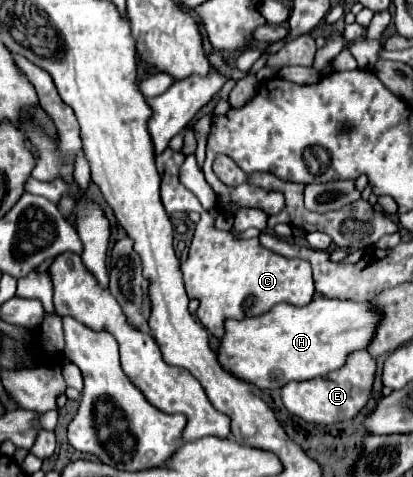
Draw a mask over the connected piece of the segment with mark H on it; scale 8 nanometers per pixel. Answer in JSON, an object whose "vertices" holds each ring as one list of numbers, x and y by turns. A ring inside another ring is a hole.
{"vertices":[[319,296,301,308,279,304,259,316,251,316,243,320,227,318,225,334,219,338,217,360,227,372,231,372,239,380,255,384,261,390,271,390,271,388,277,390,291,380,311,380,341,368,349,352,363,350,369,344,377,322,379,322,379,312,373,310,369,302,355,304,351,300,329,300,325,296]]}

